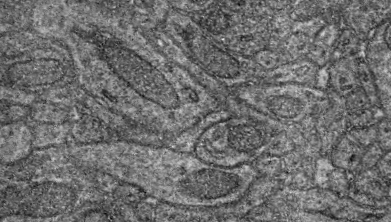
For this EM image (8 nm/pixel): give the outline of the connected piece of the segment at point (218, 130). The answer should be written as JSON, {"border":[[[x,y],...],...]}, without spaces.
{"border":[[[231,116],[208,127],[199,137],[193,153],[203,162],[221,167],[253,164],[259,156],[267,154],[267,145],[273,133],[260,122],[246,117]]]}

